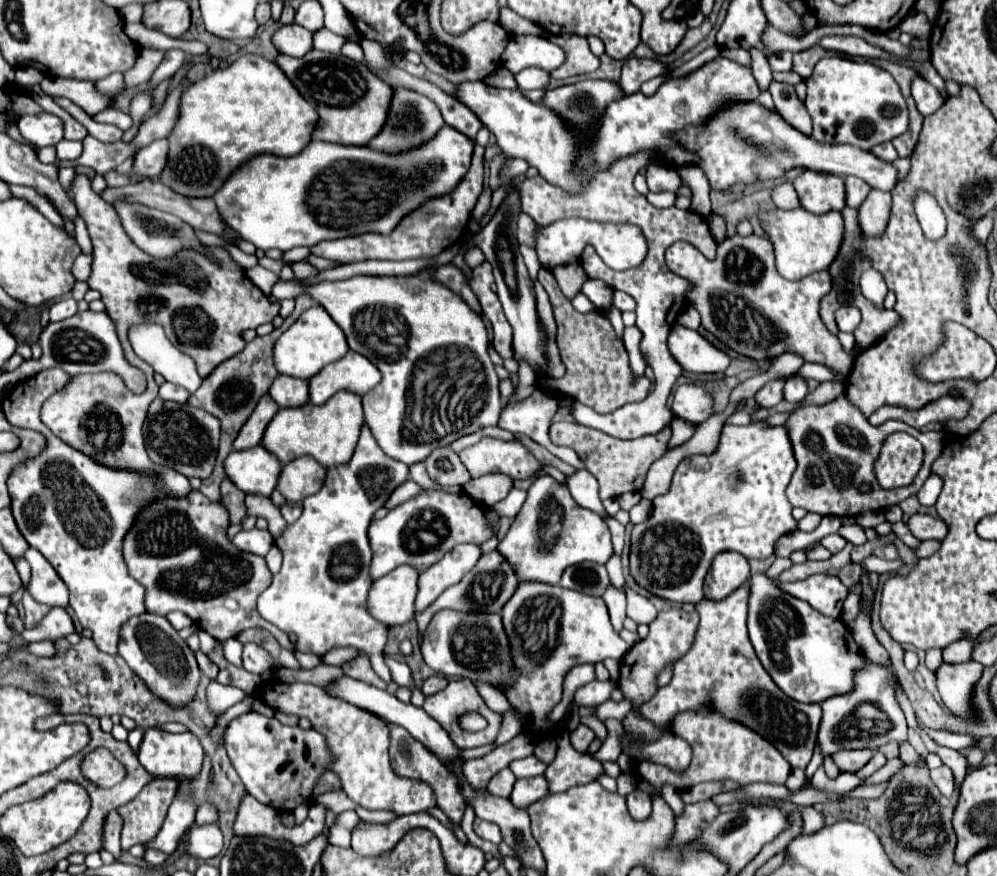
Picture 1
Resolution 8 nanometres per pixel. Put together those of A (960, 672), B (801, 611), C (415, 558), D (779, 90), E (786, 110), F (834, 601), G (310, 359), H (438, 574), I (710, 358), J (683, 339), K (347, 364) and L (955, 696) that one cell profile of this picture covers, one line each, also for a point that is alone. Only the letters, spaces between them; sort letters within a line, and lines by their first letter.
A L
B
C
D E
F
G
H
I J
K

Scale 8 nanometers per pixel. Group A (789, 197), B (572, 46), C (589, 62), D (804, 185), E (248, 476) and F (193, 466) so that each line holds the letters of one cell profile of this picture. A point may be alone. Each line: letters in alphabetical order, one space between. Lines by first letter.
A
B C
D
E
F

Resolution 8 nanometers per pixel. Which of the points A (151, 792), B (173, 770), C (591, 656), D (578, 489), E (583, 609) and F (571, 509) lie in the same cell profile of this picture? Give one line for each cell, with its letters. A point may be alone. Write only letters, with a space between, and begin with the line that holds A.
A
B
C E
D
F

